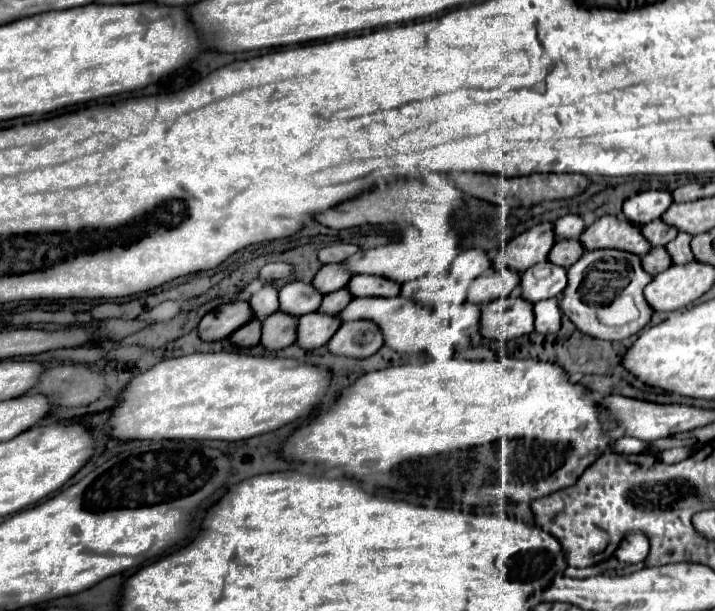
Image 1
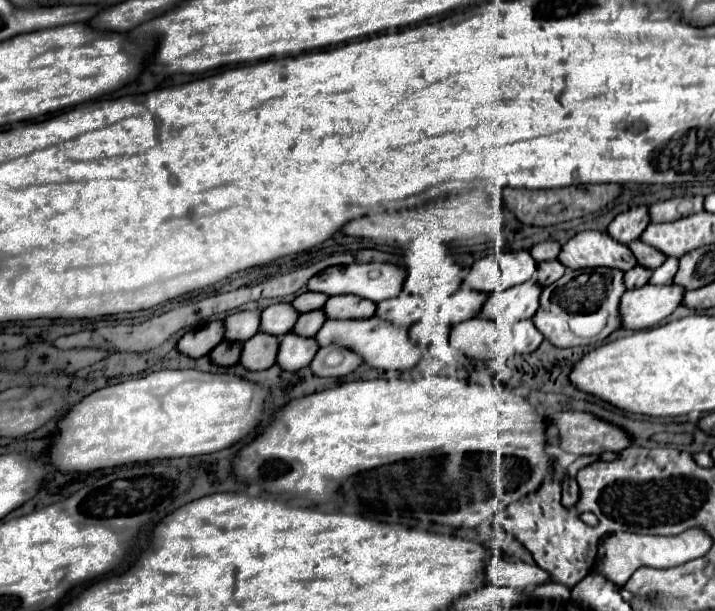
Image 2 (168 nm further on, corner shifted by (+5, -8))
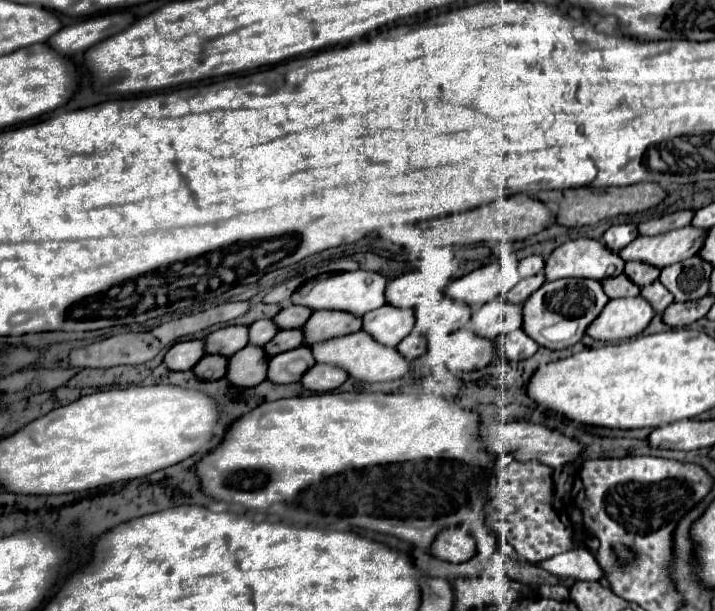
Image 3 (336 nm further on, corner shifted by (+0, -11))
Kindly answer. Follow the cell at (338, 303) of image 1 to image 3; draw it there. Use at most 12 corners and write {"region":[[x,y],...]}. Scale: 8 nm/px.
{"region":[[282,329],[272,343],[266,355],[290,351],[304,345],[302,329]]}

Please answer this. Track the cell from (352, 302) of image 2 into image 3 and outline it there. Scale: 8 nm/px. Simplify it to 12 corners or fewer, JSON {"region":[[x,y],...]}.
{"region":[[314,311],[304,325],[304,345],[362,329],[352,313]]}

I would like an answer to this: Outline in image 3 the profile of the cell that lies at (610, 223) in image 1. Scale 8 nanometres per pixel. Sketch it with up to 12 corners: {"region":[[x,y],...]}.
{"region":[[596,239],[560,245],[546,261],[546,281],[606,279],[626,261]]}

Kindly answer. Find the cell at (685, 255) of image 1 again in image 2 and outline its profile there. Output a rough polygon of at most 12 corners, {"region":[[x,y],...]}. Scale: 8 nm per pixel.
{"region":[[667,258],[653,270],[649,284],[671,284],[677,258]]}

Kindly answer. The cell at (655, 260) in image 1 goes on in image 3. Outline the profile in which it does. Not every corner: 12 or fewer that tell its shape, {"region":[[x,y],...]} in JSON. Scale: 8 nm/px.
{"region":[[626,275],[604,279],[610,299],[636,297],[640,287]]}

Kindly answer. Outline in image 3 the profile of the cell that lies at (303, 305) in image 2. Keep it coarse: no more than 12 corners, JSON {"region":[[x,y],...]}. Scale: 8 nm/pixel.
{"region":[[290,305],[274,317],[278,327],[302,327],[312,315],[304,305]]}

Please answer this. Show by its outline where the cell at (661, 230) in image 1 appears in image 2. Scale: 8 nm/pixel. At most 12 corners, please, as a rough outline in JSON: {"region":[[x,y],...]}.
{"region":[[641,240],[629,244],[637,264],[649,270],[665,262],[661,252],[649,248]]}

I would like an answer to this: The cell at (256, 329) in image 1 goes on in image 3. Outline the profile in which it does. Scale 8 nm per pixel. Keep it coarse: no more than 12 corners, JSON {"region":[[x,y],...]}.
{"region":[[204,355],[194,373],[204,381],[222,379],[228,359]]}

